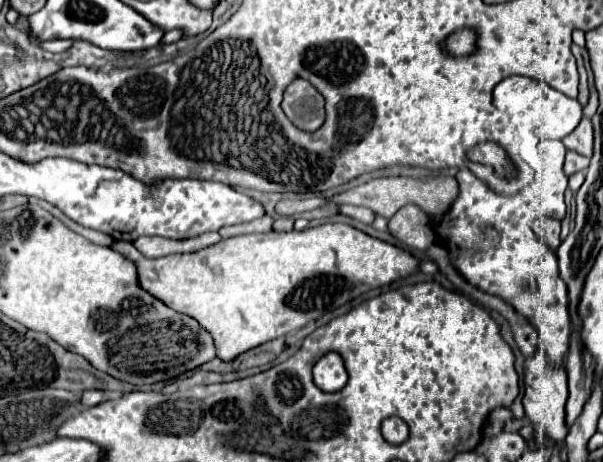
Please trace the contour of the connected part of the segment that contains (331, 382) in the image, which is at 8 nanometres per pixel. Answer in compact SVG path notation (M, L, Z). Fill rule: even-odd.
M327 353L317 365L313 367L313 379L315 385L325 393L337 393L347 383L347 371L343 365L343 359L337 353Z

